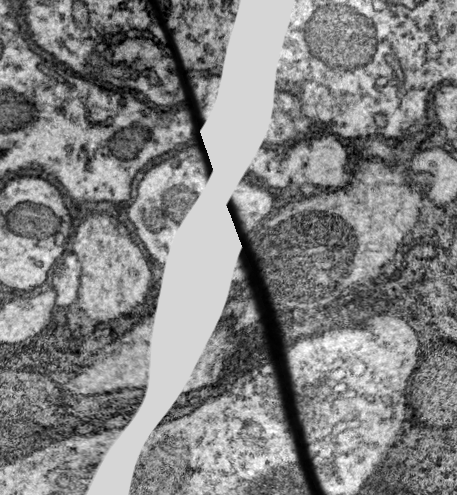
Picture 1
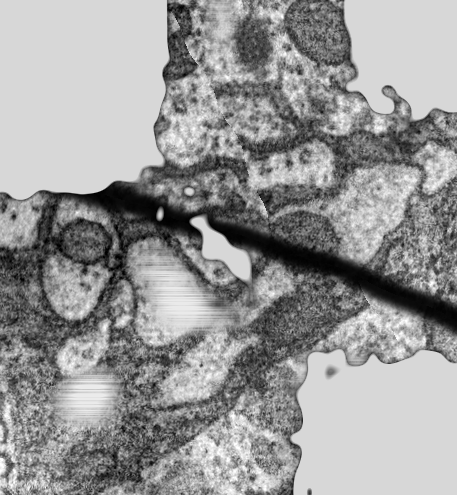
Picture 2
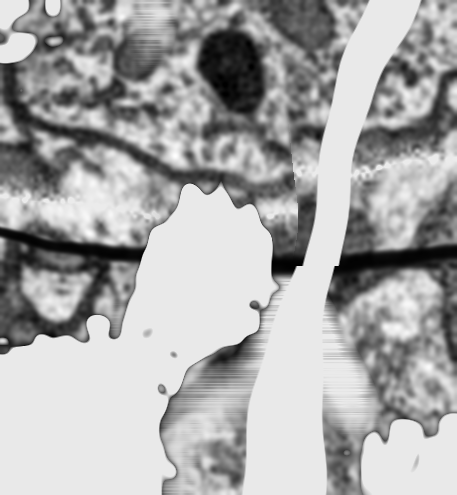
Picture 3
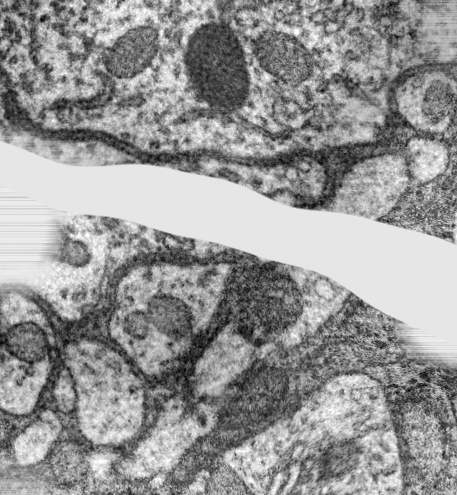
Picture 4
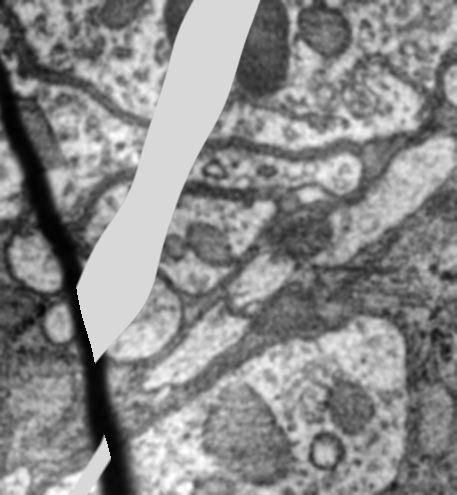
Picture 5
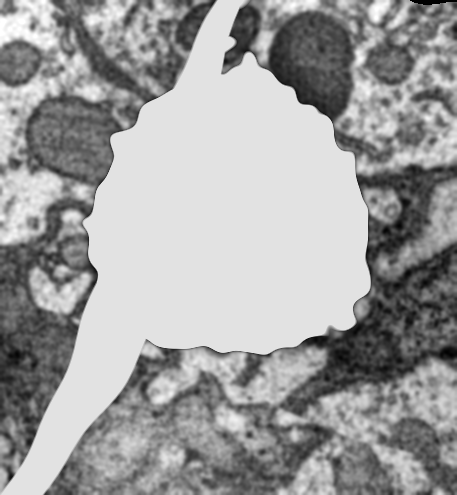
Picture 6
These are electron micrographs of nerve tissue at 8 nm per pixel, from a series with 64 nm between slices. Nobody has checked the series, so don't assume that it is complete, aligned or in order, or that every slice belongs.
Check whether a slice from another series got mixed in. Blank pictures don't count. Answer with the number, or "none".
none

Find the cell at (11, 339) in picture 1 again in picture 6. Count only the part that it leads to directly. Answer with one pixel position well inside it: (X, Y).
(175, 381)

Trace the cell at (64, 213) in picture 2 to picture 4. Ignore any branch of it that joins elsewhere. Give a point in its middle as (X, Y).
(13, 308)

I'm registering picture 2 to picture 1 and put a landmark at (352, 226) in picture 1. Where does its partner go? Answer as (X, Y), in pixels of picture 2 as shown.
(335, 229)

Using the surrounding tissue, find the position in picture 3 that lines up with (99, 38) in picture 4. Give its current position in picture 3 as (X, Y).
(110, 34)

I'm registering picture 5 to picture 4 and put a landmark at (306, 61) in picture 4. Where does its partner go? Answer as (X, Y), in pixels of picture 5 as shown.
(350, 35)

